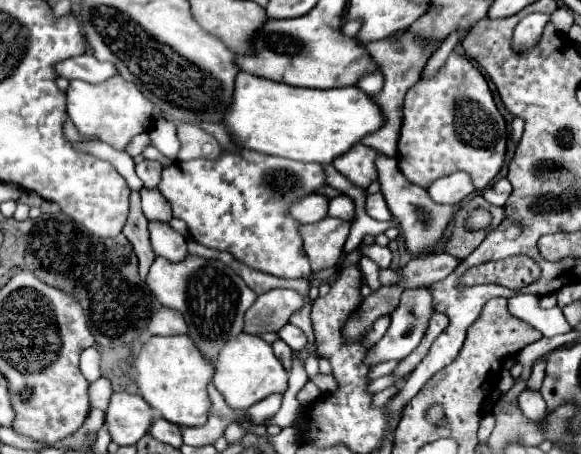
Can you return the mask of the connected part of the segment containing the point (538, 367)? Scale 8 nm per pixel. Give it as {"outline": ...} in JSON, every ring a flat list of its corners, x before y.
{"outline":[[537,360,533,364,531,376,527,380,527,390,539,390,541,384,543,384,543,378,545,378,545,362,543,360]]}

